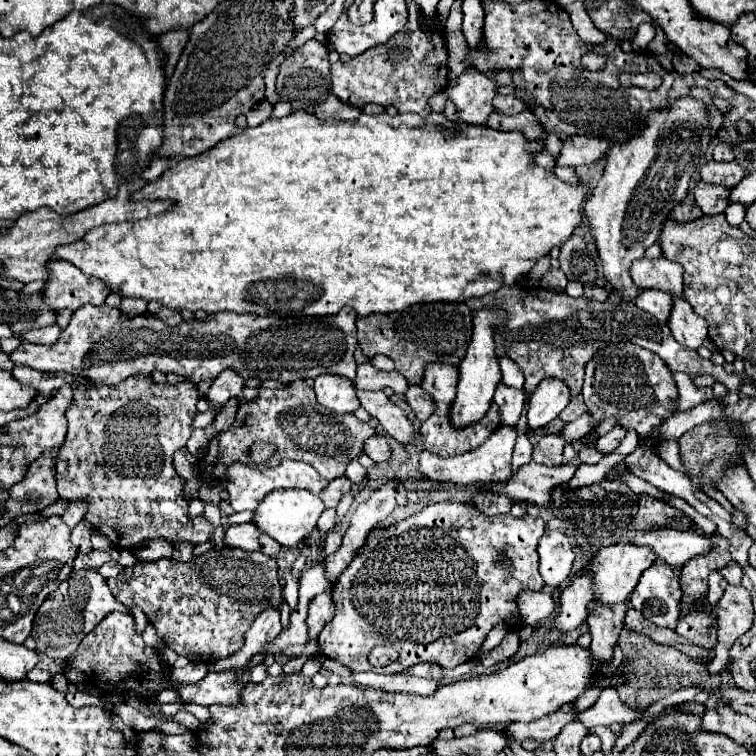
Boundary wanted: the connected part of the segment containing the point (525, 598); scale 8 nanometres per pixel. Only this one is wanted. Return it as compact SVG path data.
M522 590L518 594L518 612L524 624L534 626L536 622L552 616L554 612L554 600L550 594L544 592L534 592L534 590Z

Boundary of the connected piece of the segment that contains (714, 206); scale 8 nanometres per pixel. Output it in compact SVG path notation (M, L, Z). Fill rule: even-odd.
M700 181L694 188L693 195L696 204L701 208L703 214L722 214L728 206L730 188L719 185L709 185L709 183Z

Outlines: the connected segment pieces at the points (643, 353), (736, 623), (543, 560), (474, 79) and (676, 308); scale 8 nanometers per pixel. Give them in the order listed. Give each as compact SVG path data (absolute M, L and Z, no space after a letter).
M620 342L614 344L614 350L598 350L596 356L586 364L584 388L582 388L584 402L588 412L596 418L598 426L602 420L616 416L618 424L636 430L640 434L640 444L652 446L652 430L676 410L676 382L672 372L654 352L648 352L636 344Z
M738 584L738 586L728 586L724 590L724 596L716 604L718 612L718 644L714 646L714 660L708 664L710 673L719 673L726 660L728 660L728 650L730 646L750 630L752 620L754 620L754 610L752 610L752 596L750 592Z
M548 530L538 542L538 556L540 556L540 574L544 576L548 586L558 586L570 576L574 550L566 534Z
M464 72L460 78L450 80L446 92L462 122L482 126L494 112L494 86L494 80L482 72Z
M680 298L680 300L674 300L672 304L672 312L670 312L670 318L668 318L668 328L672 330L672 336L696 350L702 346L702 340L708 336L708 324L704 318L700 318L698 314L692 312L692 306Z

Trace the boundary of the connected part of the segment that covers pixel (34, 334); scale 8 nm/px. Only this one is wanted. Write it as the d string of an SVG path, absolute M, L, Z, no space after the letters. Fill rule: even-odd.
M56 324L24 334L24 340L34 342L34 344L56 344L58 338L60 338L60 328Z

